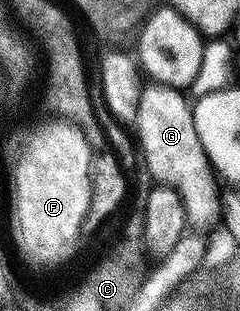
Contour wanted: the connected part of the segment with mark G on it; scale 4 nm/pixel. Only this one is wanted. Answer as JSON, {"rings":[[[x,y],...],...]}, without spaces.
{"rings":[[[162,84],[145,86],[134,129],[137,129],[136,143],[146,154],[146,167],[155,179],[154,183],[174,188],[182,199],[186,211],[187,224],[195,232],[210,233],[223,222],[222,196],[218,183],[219,176],[200,145],[199,133],[196,132],[194,112],[179,88],[165,87]]]}

